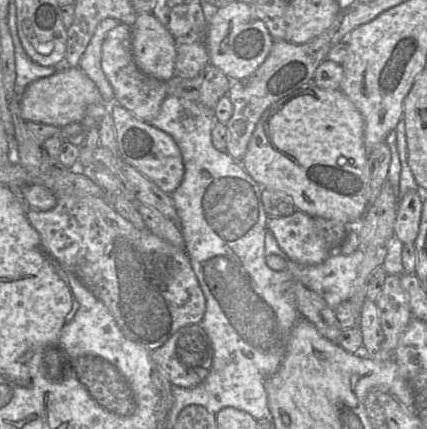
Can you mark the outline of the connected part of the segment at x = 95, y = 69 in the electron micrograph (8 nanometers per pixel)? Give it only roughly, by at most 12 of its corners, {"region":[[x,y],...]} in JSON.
{"region":[[104,20],[77,64],[97,85],[104,102],[114,103],[111,84],[101,68],[102,45],[121,23]]}

